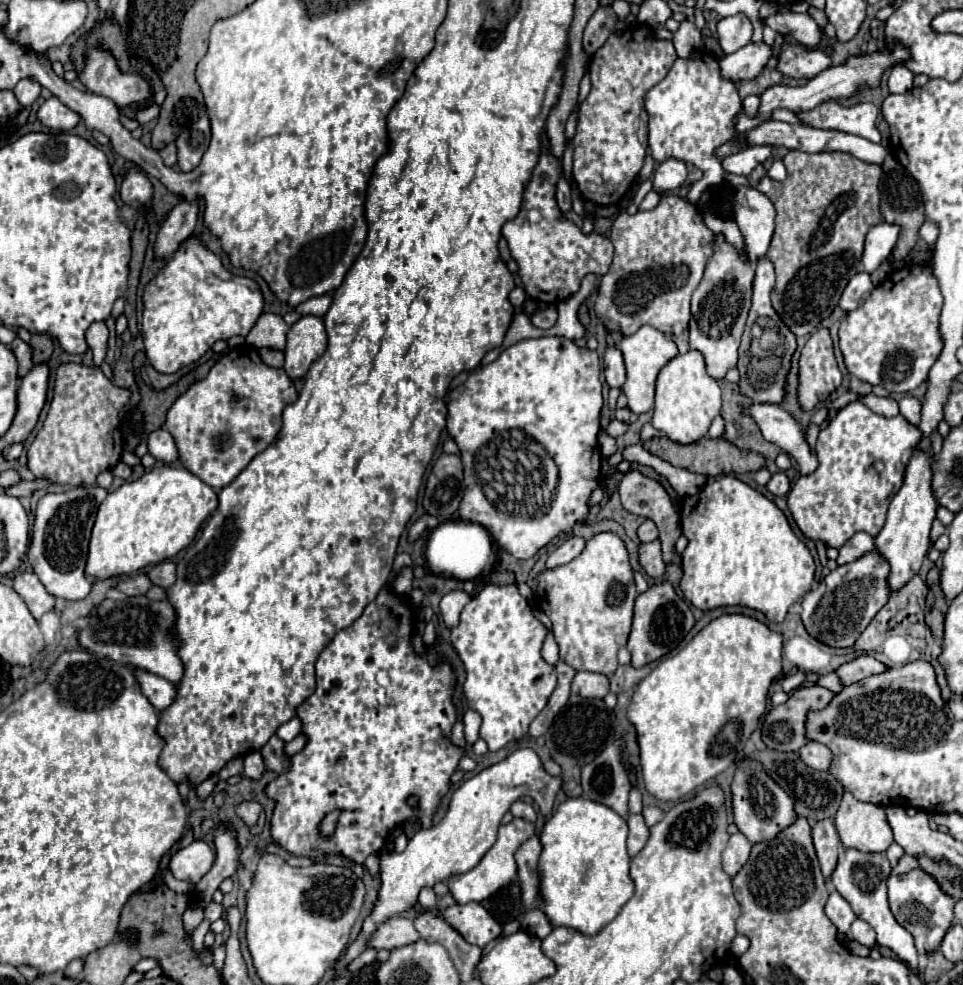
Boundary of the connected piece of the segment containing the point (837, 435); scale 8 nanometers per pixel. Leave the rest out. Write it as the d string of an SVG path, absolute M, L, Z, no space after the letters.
M860 401L848 403L838 411L838 415L820 429L818 443L816 443L816 455L818 455L818 469L810 475L798 477L794 487L788 493L788 509L800 527L800 531L812 539L822 541L826 547L840 549L856 531L866 531L872 537L876 537L886 521L886 511L890 505L890 499L898 491L904 467L920 439L918 427L910 425L902 415L898 417L882 417L870 411Z

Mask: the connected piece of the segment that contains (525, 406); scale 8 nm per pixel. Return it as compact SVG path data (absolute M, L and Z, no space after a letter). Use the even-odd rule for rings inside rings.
M538 337L508 347L494 363L478 367L464 385L452 389L448 395L446 429L456 441L466 465L466 489L458 509L460 519L486 527L498 545L516 559L530 559L552 539L568 535L576 525L588 519L588 499L602 475L602 455L598 449L602 385L598 375L596 351L580 349L564 337ZM510 429L522 429L526 435L534 437L558 465L556 497L526 495L526 505L534 505L532 509L550 507L546 513L508 515L516 509L516 501L524 495L526 487L504 473L498 455L478 455L486 459L478 459L474 465L478 477L472 471L474 453L496 435Z

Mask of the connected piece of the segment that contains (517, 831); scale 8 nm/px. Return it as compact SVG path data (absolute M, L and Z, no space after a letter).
M514 817L508 825L500 825L500 831L498 831L498 841L492 845L492 849L482 857L482 861L468 873L464 875L454 875L448 879L448 889L452 893L452 897L464 905L464 903L470 903L470 901L484 901L488 899L490 895L494 895L496 891L500 891L502 887L508 887L510 883L514 883L518 877L516 877L516 859L514 859L514 853L516 849L528 841L530 837L536 835L536 827L534 823L526 821L526 819L518 819Z

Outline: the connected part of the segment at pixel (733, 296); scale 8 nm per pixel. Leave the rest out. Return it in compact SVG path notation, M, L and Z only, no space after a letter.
M716 235L716 251L708 259L704 279L692 295L692 319L690 319L690 347L698 349L706 359L708 375L714 379L724 379L730 369L738 363L738 347L744 331L744 323L750 309L754 267L740 261L732 245Z

